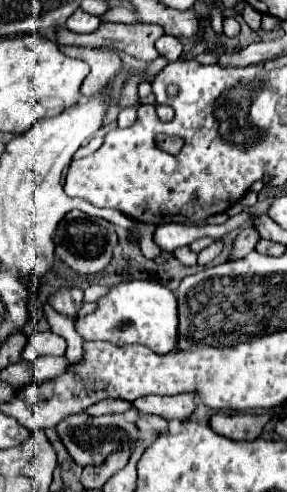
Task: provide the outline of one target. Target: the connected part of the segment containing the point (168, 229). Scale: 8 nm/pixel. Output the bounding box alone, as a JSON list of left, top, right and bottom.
[153,211,252,253]

